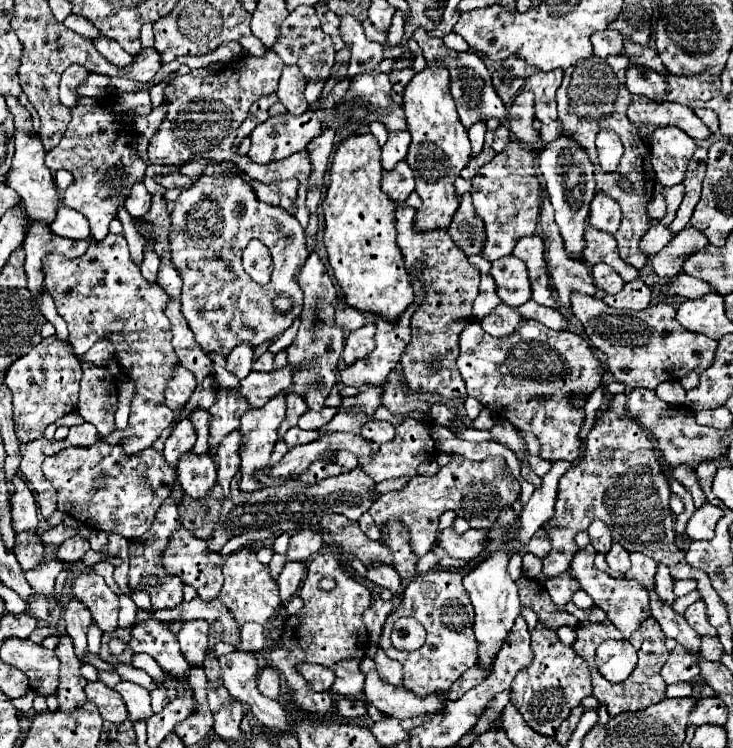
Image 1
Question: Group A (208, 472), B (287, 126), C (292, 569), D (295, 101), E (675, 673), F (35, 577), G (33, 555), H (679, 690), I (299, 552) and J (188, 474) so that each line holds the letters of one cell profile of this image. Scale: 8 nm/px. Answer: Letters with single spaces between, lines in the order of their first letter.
A J
B
C
D
E
F
G
H
I

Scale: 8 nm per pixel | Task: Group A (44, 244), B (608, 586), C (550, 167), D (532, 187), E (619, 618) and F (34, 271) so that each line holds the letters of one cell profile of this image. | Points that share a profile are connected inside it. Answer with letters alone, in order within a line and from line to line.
A F
B E
C
D

